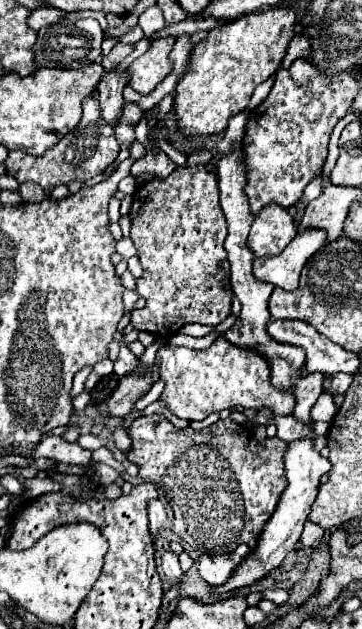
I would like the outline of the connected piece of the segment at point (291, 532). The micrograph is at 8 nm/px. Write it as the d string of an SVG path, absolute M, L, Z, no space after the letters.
M302 438L302 440L290 442L290 446L288 446L288 450L284 454L284 462L286 462L288 488L284 490L284 494L282 494L282 498L280 498L280 502L276 506L276 512L272 514L272 518L264 526L264 530L262 530L262 534L258 538L256 550L236 568L236 572L232 574L232 578L226 584L216 588L218 592L228 592L228 590L234 590L234 588L240 588L240 586L250 586L250 584L258 582L270 570L278 568L282 564L282 560L286 558L286 554L296 548L296 544L300 540L300 534L302 534L302 528L304 528L304 522L306 522L306 518L310 514L310 506L312 506L312 502L314 502L316 494L318 494L320 476L330 470L330 460L322 458L314 450L310 438Z

